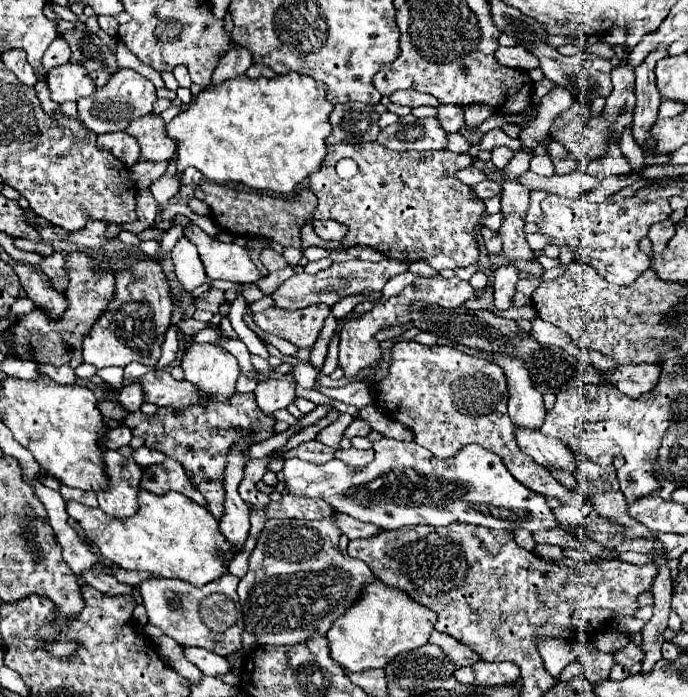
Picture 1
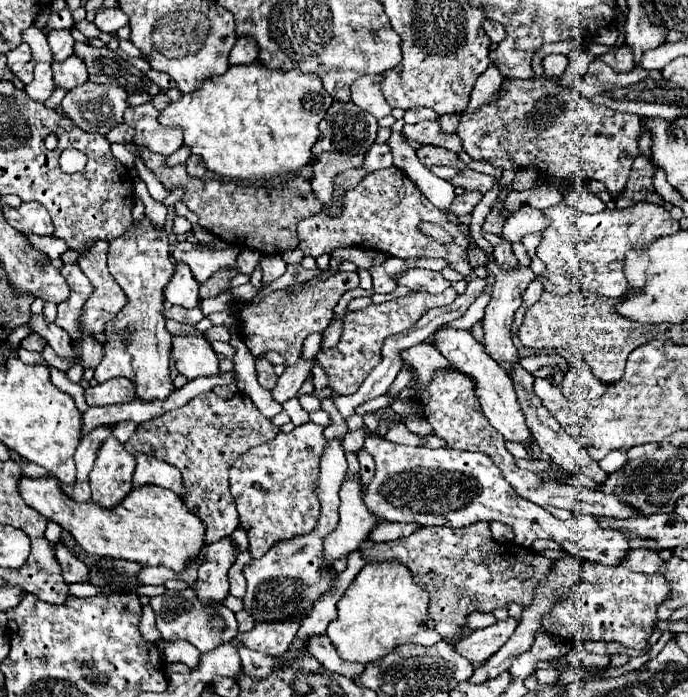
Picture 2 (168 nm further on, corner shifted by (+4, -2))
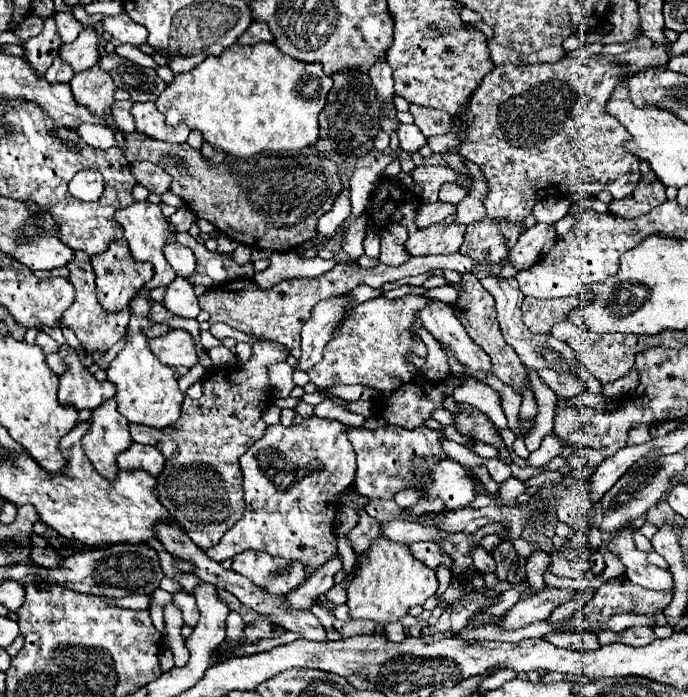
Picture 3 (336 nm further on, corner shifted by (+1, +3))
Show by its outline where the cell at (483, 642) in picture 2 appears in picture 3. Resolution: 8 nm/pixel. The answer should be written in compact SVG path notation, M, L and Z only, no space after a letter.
M544 588L542 592L538 592L536 596L518 602L516 606L512 606L506 614L504 614L504 622L502 628L506 630L518 630L524 628L532 622L540 622L540 620L548 620L550 614L570 602L578 592L576 590L550 590Z

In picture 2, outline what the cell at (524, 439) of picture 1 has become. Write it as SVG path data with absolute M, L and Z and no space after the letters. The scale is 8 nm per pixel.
M459 329L439 331L433 343L445 355L445 359L449 361L449 365L453 365L459 371L469 373L469 377L477 383L477 397L479 397L479 403L481 403L483 413L489 419L489 423L507 441L517 441L517 443L523 443L525 445L531 439L531 431L529 431L529 427L525 423L525 415L523 415L521 405L517 401L513 383L507 377L507 373L497 363L493 363L493 359L489 359L489 355L485 355L483 345L477 343L475 337L469 331L459 331Z

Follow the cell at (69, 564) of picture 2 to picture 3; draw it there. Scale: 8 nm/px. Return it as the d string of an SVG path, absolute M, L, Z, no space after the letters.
M32 534L30 536L30 544L32 544L32 550L30 550L30 558L34 564L42 566L42 568L56 568L60 564L60 556L58 552L46 544L46 540L38 534Z

